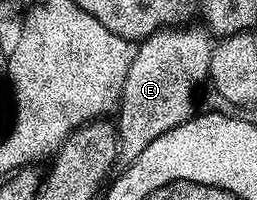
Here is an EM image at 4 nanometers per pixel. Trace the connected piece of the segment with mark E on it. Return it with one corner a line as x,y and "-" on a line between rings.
185,27
158,29
136,46
134,62
123,84
119,104
121,118
115,121
122,162
134,161
159,135
190,121
198,112
197,96
209,81
215,41
208,28
181,28

